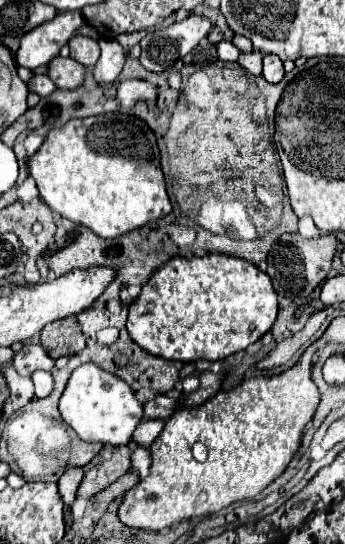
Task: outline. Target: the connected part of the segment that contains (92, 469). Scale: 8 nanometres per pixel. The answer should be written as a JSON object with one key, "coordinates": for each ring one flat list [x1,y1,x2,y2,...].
{"coordinates":[[136,442,124,444,124,446,112,446,104,444,102,452,94,456,86,466,84,466,84,478,78,488,78,496,82,498,92,498,106,486,110,486,114,480,124,476,130,470,130,454,142,448]]}

